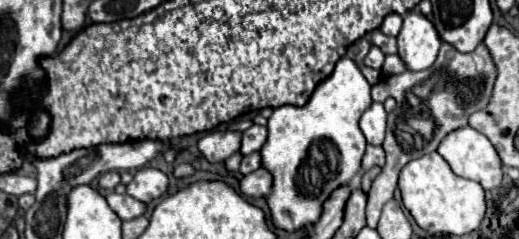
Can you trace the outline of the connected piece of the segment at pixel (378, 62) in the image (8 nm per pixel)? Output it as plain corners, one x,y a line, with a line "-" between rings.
372,46
368,56
364,58
364,64
370,66
370,68
382,68
382,64
384,64
384,52
378,46

